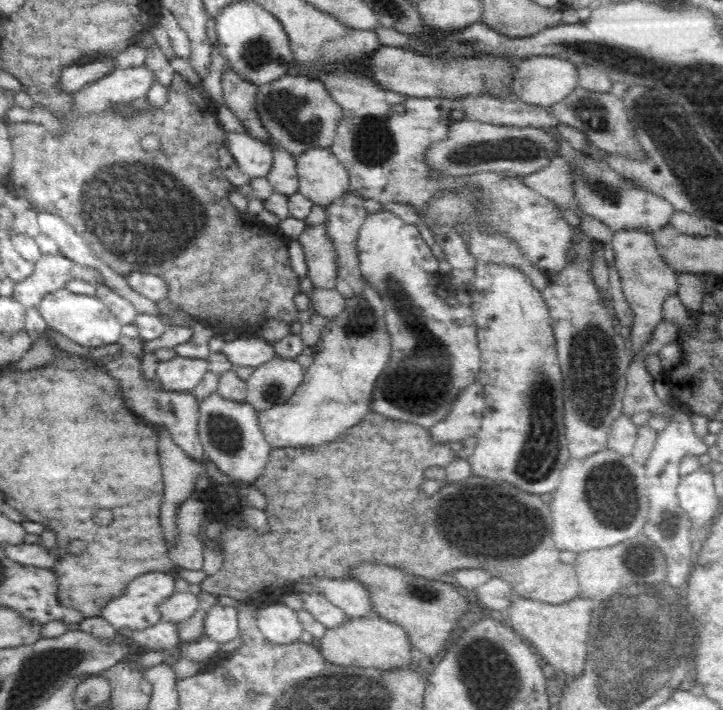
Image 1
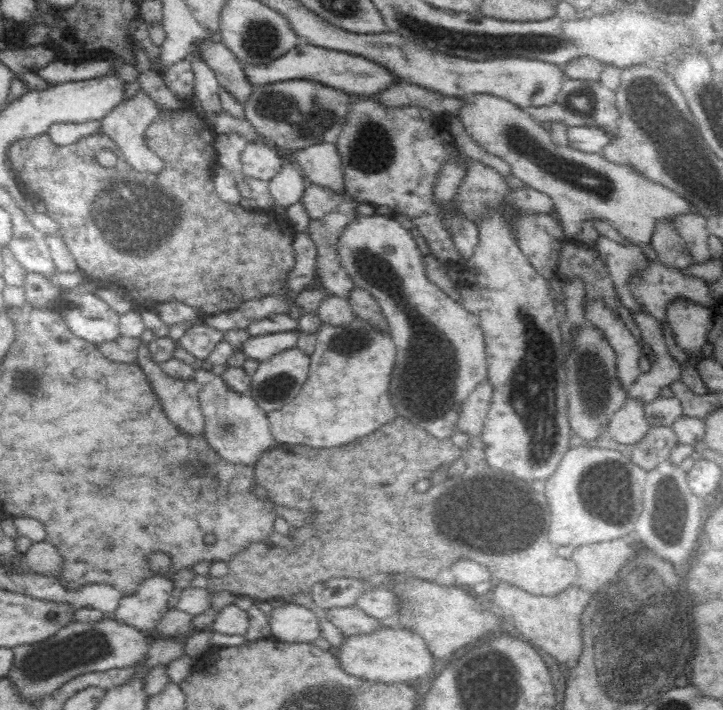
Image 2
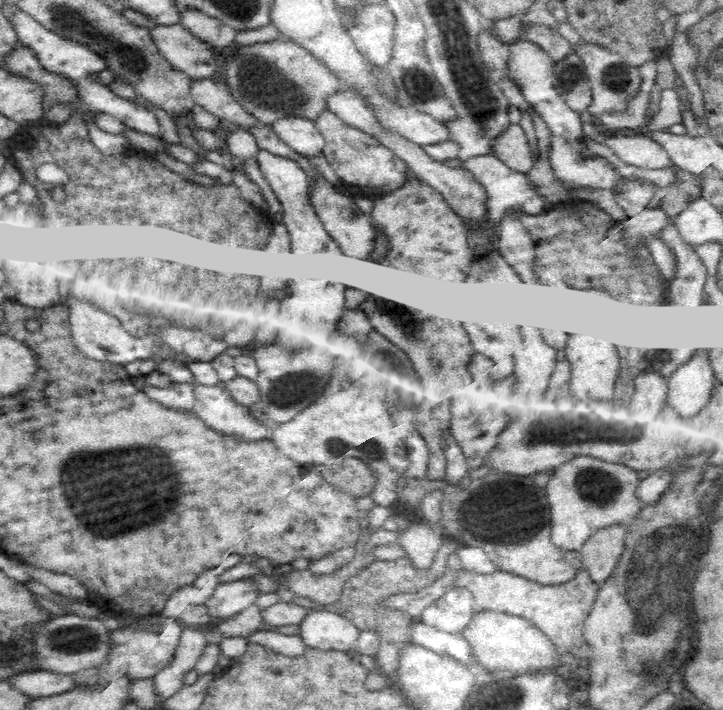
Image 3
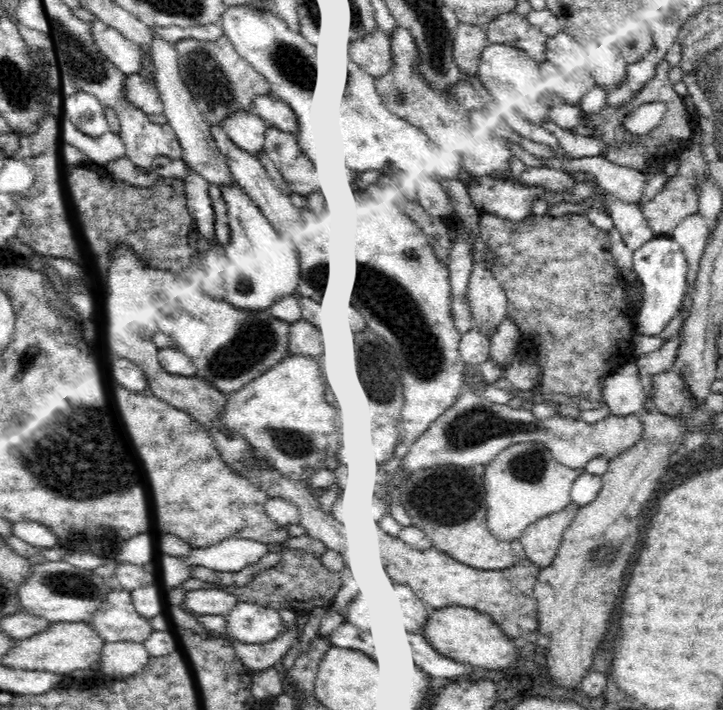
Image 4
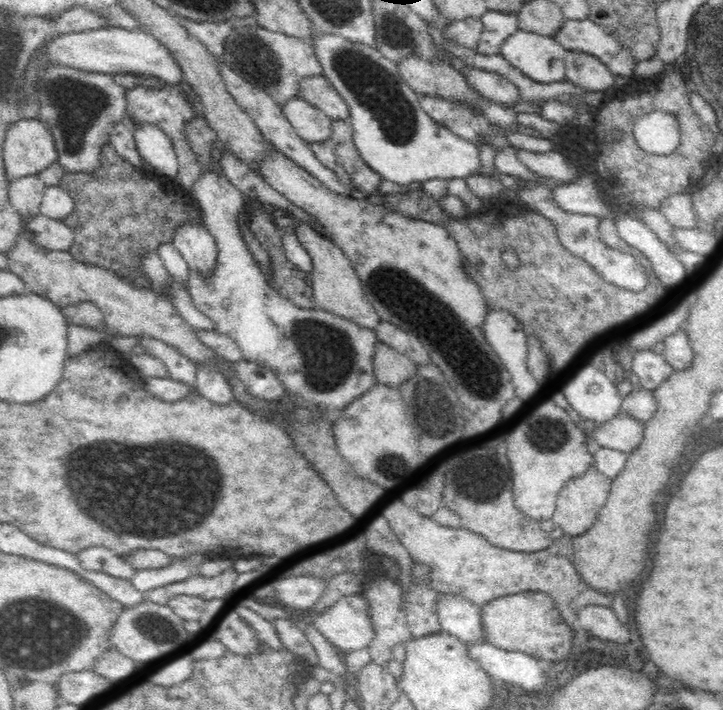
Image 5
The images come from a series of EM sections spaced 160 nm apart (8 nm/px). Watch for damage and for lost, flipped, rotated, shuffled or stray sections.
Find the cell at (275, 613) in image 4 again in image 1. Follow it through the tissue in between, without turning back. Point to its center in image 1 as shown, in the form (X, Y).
(278, 622)

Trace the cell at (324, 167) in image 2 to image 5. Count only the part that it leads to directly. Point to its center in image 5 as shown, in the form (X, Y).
(309, 123)

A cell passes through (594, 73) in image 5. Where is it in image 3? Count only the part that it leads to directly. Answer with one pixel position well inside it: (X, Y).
(571, 81)

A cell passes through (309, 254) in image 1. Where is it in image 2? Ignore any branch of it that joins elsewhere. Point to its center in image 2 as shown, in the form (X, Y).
(326, 232)

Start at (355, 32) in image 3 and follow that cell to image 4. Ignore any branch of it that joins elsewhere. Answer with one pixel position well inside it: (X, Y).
(374, 56)

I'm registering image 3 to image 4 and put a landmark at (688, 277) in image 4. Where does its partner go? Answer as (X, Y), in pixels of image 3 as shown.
(721, 239)

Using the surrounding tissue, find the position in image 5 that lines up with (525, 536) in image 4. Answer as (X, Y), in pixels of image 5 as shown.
(558, 518)

